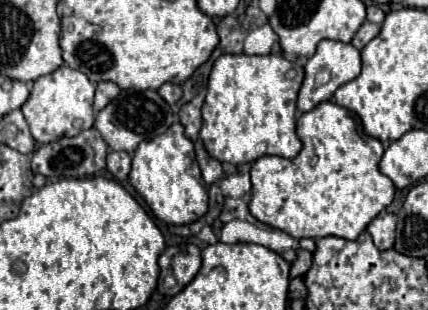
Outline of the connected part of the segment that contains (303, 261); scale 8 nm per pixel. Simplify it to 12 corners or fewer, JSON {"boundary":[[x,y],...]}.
{"boundary":[[299,250],[291,264],[291,278],[303,276],[313,264],[307,250]]}

